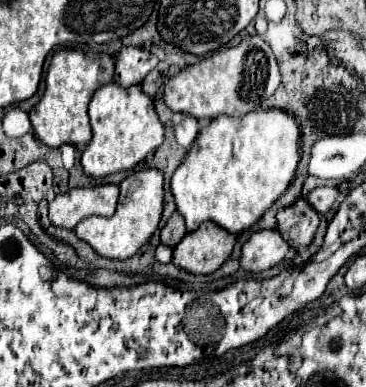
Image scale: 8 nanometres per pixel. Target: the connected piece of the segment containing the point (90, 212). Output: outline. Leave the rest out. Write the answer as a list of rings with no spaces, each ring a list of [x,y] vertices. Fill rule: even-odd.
[[[115,184],[91,186],[91,188],[71,188],[65,194],[57,194],[49,202],[49,218],[55,226],[75,228],[79,220],[89,216],[113,216],[119,198],[119,188]]]

